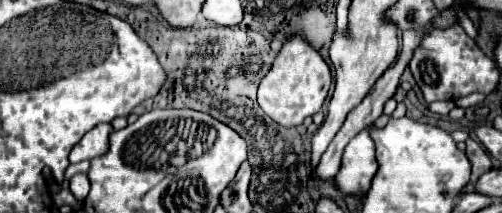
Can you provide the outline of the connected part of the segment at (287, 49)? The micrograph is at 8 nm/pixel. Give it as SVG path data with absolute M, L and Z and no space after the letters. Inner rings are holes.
M292 34L282 44L272 68L258 86L258 104L274 122L282 126L298 126L304 122L304 118L316 114L322 108L330 84L332 74L324 58L314 48L310 48L302 36Z

